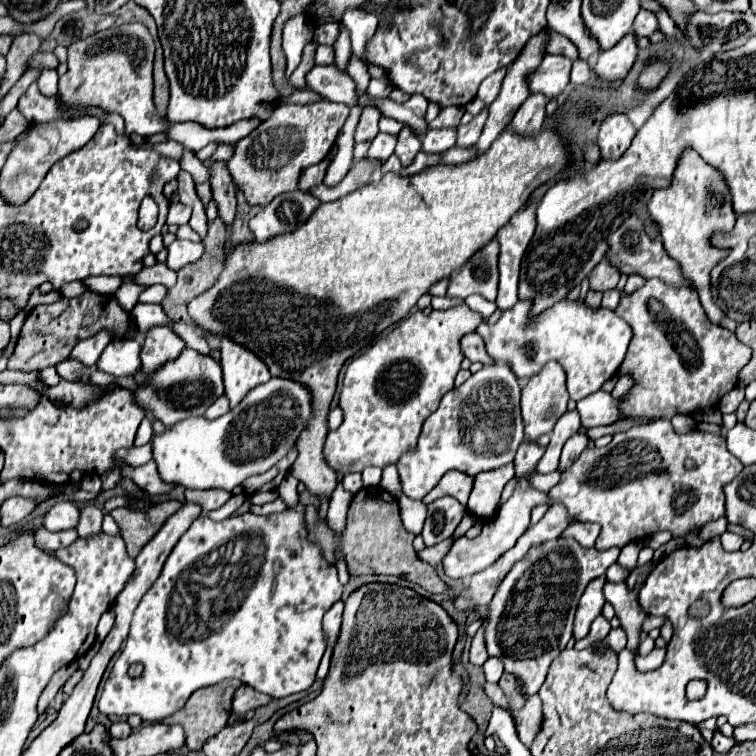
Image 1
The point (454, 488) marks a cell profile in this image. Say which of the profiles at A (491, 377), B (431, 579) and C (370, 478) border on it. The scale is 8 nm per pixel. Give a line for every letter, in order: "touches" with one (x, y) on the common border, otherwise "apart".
A: touches (443, 475)
B: apart
C: apart

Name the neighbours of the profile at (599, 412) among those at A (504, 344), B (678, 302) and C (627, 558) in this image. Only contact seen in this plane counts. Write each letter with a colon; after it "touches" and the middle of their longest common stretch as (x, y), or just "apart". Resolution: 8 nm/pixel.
A: touches (588, 394)
B: touches (617, 410)
C: apart

